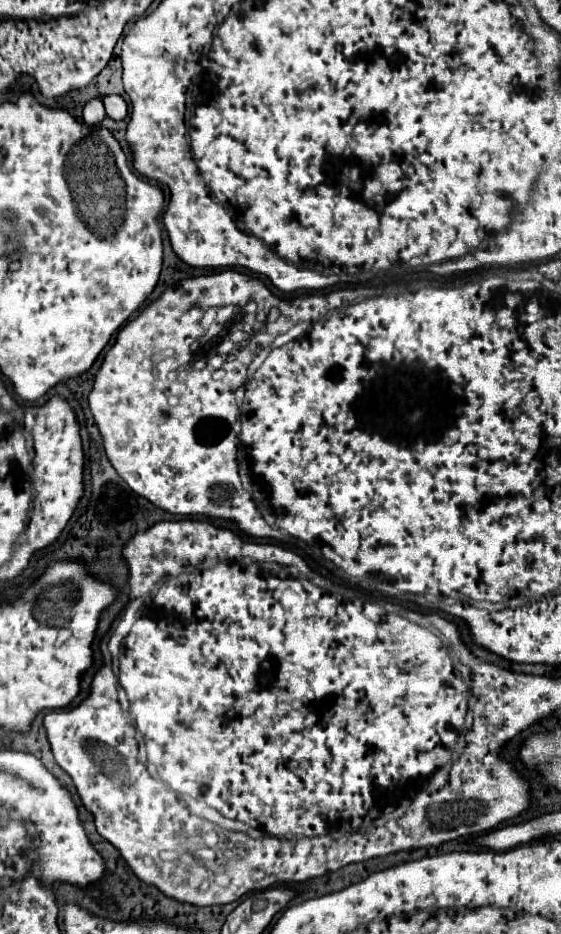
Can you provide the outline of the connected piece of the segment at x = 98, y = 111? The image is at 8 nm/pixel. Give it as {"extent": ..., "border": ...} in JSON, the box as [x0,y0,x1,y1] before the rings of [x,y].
{"extent":[84,99,106,127],"border":[[[90,99],[86,105],[84,105],[84,121],[90,125],[90,127],[94,127],[94,125],[98,125],[104,117],[106,117],[106,111],[104,111],[104,105],[102,105],[102,99]]]}

